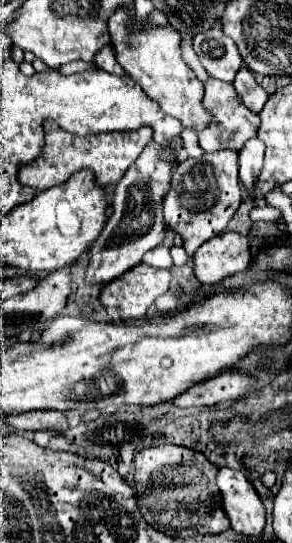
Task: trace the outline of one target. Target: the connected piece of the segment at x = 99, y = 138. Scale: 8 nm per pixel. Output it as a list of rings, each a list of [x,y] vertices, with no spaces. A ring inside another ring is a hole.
[[[45,121],[43,155],[37,161],[25,165],[23,171],[19,171],[19,183],[35,191],[47,191],[55,185],[65,183],[75,171],[91,169],[95,173],[95,183],[99,183],[99,187],[115,185],[125,175],[125,171],[135,163],[137,155],[145,149],[145,145],[151,139],[151,127],[143,127],[133,133],[103,133],[91,137],[75,137],[67,131],[61,131],[61,127],[55,121]]]

